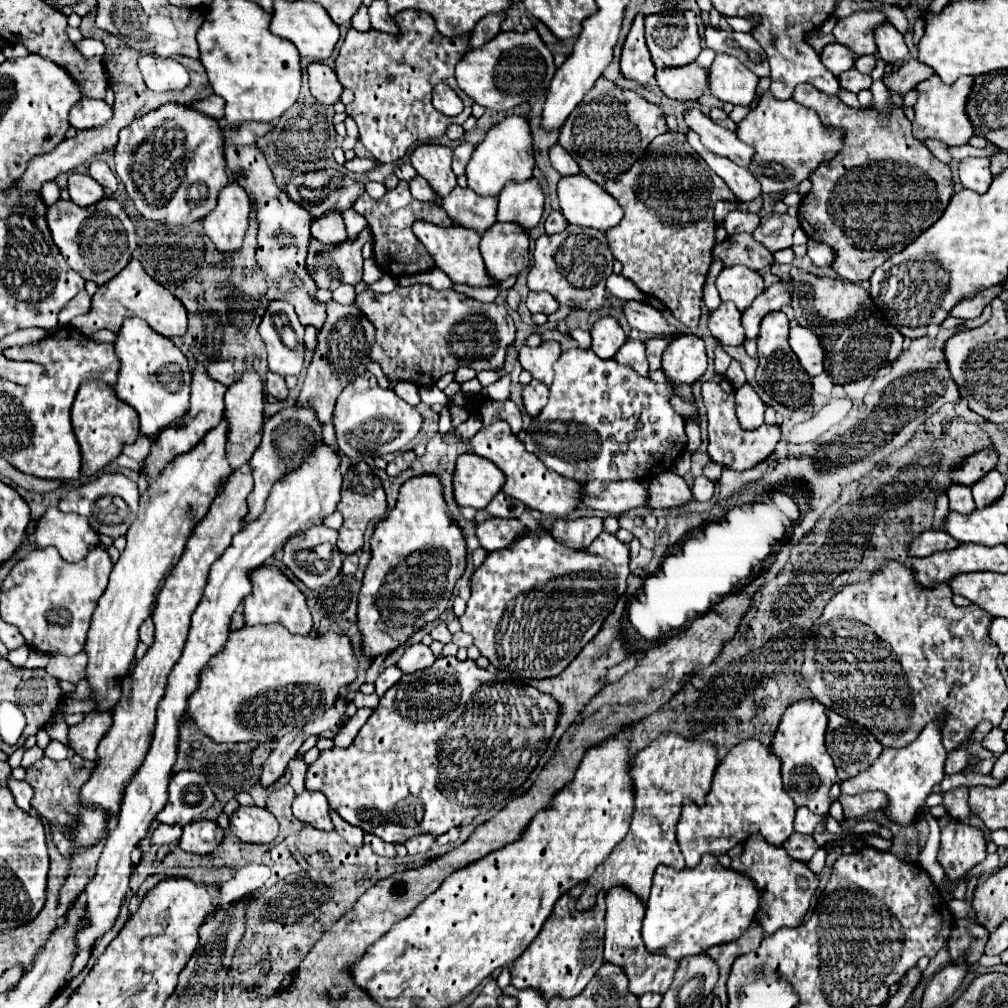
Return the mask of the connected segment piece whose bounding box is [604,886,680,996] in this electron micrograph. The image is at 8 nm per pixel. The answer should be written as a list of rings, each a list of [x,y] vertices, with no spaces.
[[[614,886],[608,890],[606,894],[606,934],[604,934],[604,960],[618,964],[624,968],[630,986],[628,990],[634,996],[644,996],[648,992],[658,992],[664,994],[670,984],[672,978],[678,970],[678,960],[672,960],[670,956],[664,954],[652,954],[648,952],[648,948],[644,946],[644,940],[640,936],[640,926],[642,926],[642,918],[644,918],[644,902],[630,892],[624,886]]]

